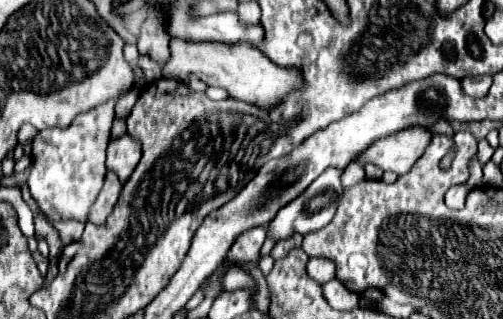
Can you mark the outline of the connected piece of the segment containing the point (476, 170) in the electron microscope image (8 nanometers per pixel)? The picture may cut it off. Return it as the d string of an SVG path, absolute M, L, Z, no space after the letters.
M474 155L474 159L470 159L470 177L466 181L468 189L476 189L482 185L482 165L478 161L478 155Z

